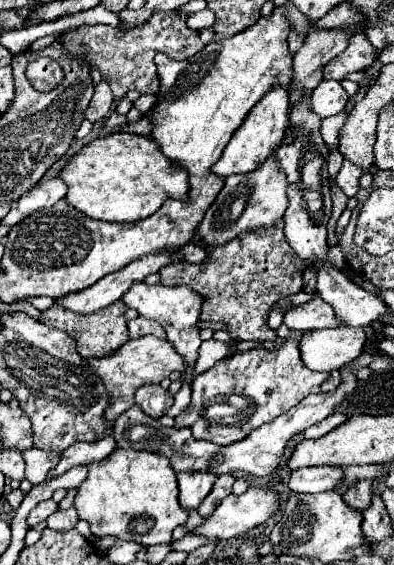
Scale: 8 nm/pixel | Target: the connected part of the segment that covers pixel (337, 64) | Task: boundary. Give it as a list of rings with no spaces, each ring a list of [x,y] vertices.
[[[357,33],[355,37],[351,37],[349,47],[325,65],[323,79],[341,81],[347,77],[347,73],[365,71],[375,61],[377,61],[377,49],[367,41],[367,37],[363,33]]]

